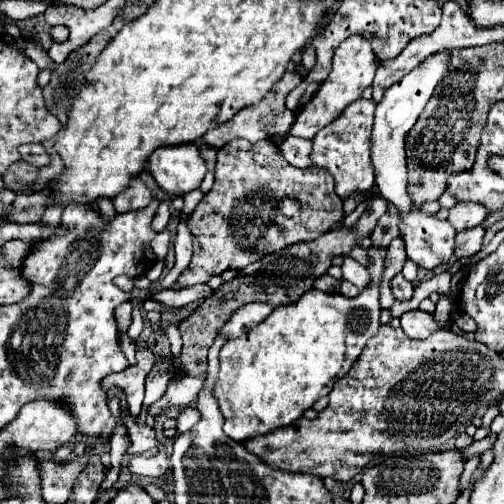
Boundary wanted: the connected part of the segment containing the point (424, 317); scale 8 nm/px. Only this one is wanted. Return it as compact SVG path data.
M423 310L405 312L405 314L401 316L401 328L405 330L405 334L407 334L409 338L419 338L419 340L423 340L423 338L427 338L427 336L439 332L439 330L445 330L445 328L435 320L433 314L423 312Z

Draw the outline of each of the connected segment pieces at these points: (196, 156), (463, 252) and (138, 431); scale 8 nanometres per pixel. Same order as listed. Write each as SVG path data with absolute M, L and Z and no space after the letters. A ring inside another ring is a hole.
M189 142L155 150L149 156L149 172L163 192L175 196L199 188L207 172L207 164L201 158L197 144Z
M475 226L475 228L459 232L457 238L455 238L455 256L457 258L467 258L467 256L477 254L481 250L483 236L485 236L483 226Z
M123 418L127 430L129 430L129 438L131 438L131 446L127 450L127 454L143 454L151 448L157 446L157 438L155 438L155 430L147 424L133 424L133 418Z

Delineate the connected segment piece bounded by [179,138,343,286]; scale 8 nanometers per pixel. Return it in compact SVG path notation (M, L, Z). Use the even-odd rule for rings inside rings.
M231 140L225 148L217 152L217 166L215 166L215 184L205 194L205 198L197 204L195 212L189 216L189 230L193 234L193 258L189 268L179 276L181 286L205 284L211 276L221 274L227 268L241 270L251 262L257 262L261 256L277 252L285 246L315 240L327 230L335 228L343 220L343 200L335 194L335 182L327 170L311 166L311 168L297 168L291 166L279 152L277 144L271 140L247 142L247 140ZM295 198L299 202L299 212L293 218L283 216L281 200Z

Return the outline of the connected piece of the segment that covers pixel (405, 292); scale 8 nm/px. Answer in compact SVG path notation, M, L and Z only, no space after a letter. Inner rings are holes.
M401 272L395 274L395 278L391 280L391 290L397 300L409 300L413 296L413 284L409 280L405 280Z

